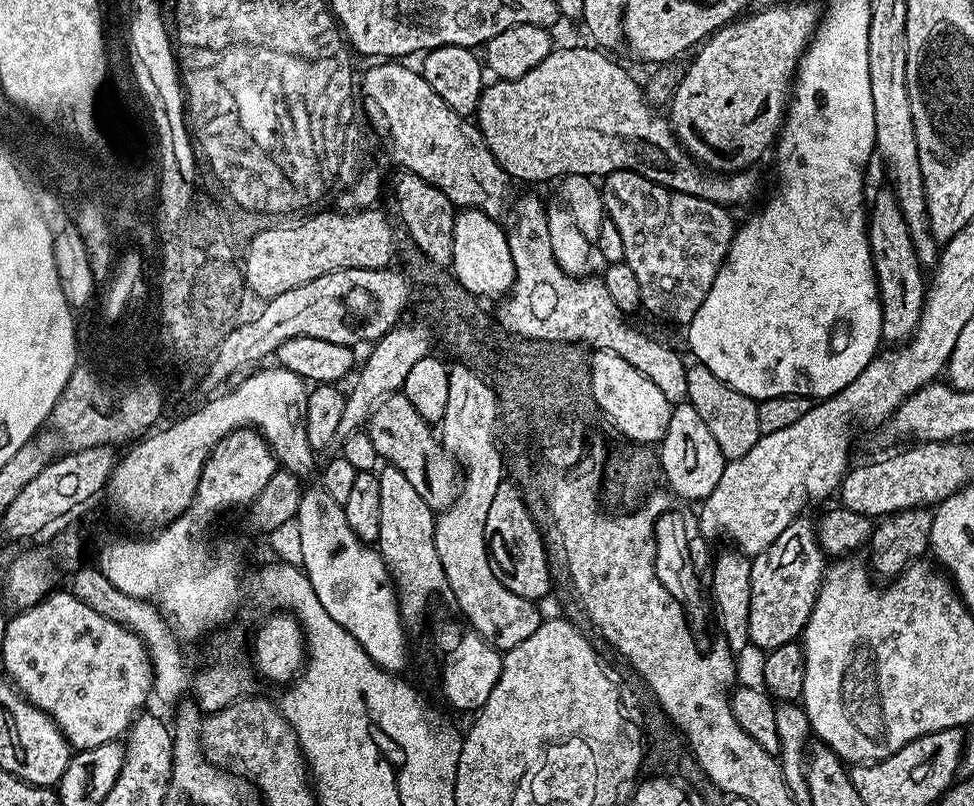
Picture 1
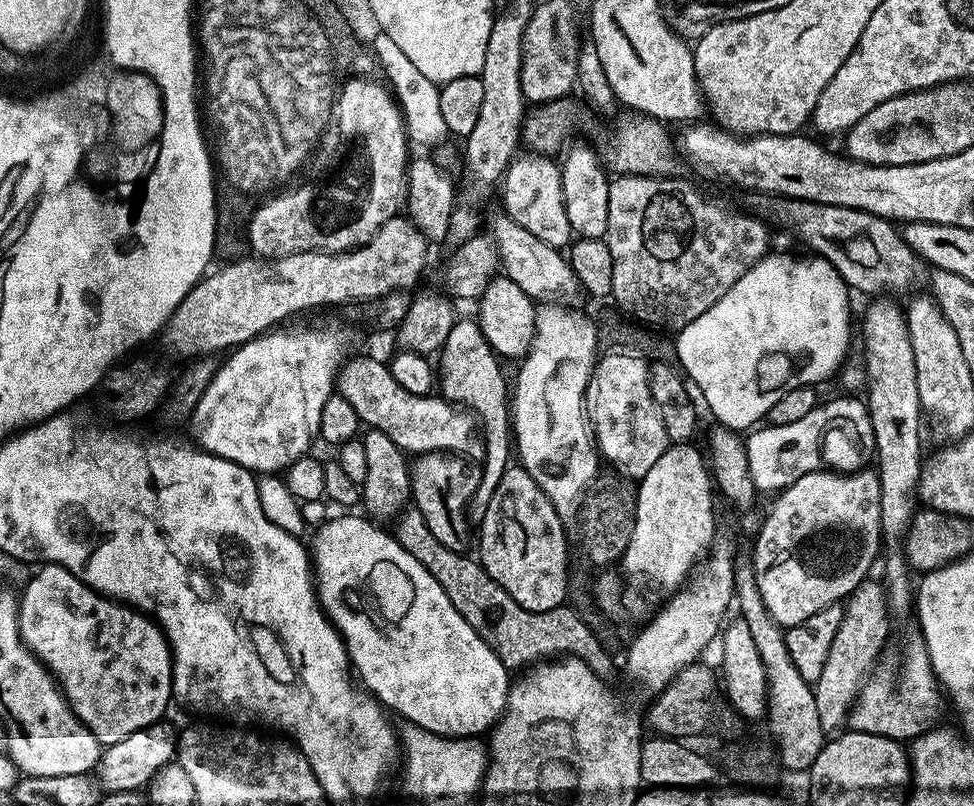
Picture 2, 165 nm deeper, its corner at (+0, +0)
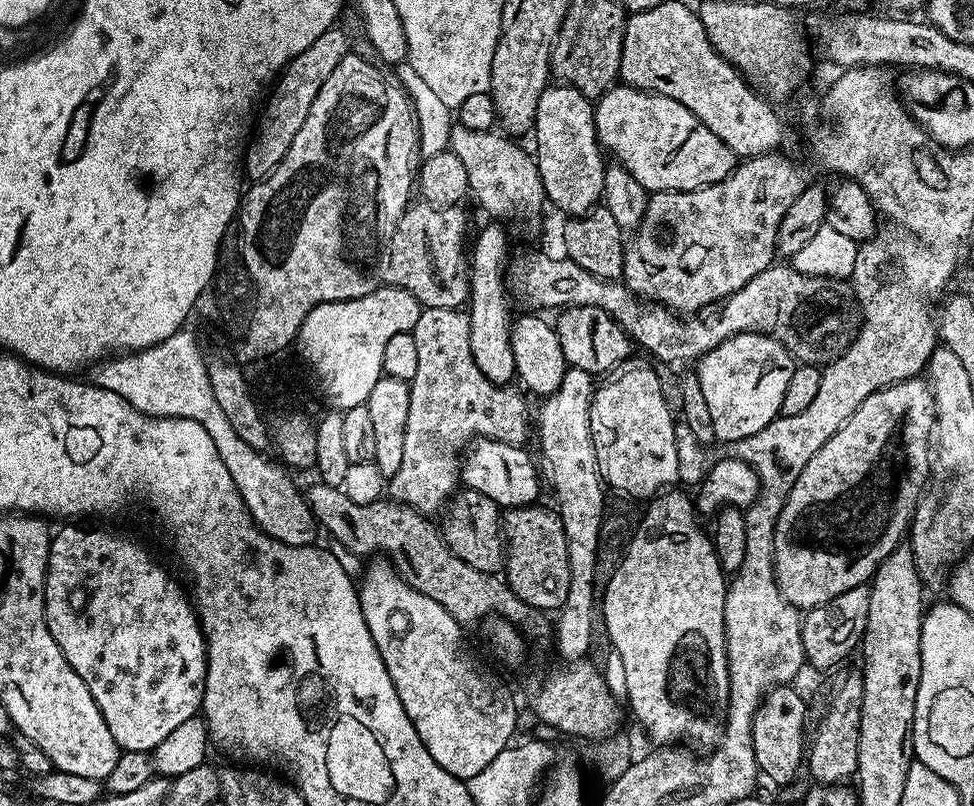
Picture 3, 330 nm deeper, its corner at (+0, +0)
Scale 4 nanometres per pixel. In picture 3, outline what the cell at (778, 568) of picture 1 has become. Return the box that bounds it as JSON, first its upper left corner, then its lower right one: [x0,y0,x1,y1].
[774,379,934,610]

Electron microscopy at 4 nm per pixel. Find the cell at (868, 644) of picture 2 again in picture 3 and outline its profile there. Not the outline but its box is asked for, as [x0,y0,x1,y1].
[806,671,864,786]

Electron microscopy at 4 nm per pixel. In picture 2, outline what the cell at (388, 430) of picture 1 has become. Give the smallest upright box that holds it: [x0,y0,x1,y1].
[410,452,480,553]

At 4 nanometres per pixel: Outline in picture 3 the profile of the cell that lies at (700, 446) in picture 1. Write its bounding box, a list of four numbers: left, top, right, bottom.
[602,490,730,750]

